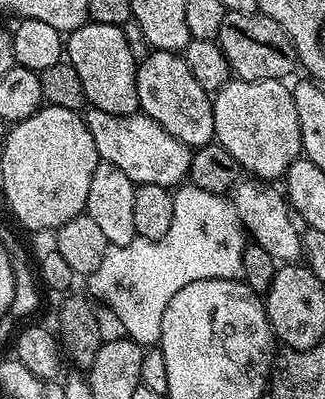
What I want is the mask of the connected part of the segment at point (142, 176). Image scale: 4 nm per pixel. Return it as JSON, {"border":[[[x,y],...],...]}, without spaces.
{"border":[[[92,109],[84,115],[84,120],[90,129],[90,137],[94,137],[94,149],[98,149],[101,160],[122,169],[132,183],[172,189],[188,179],[192,151],[182,141],[170,137],[170,133],[166,133],[166,129],[150,116],[143,113],[115,115]]]}

